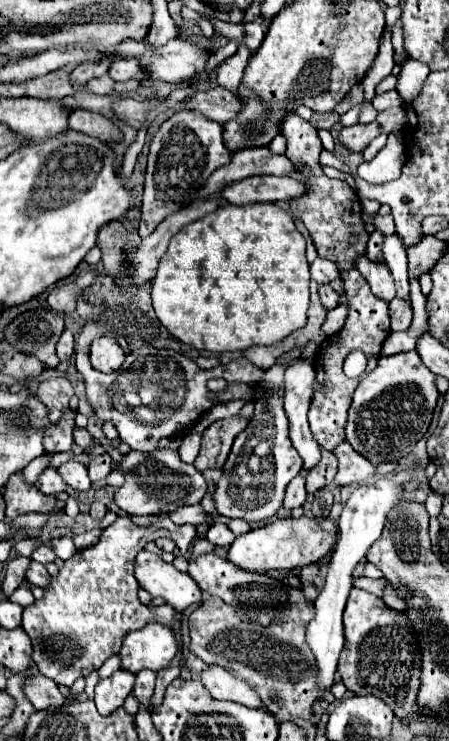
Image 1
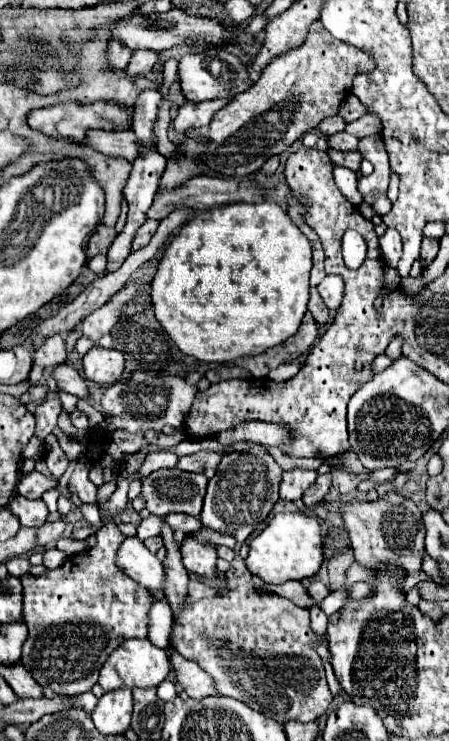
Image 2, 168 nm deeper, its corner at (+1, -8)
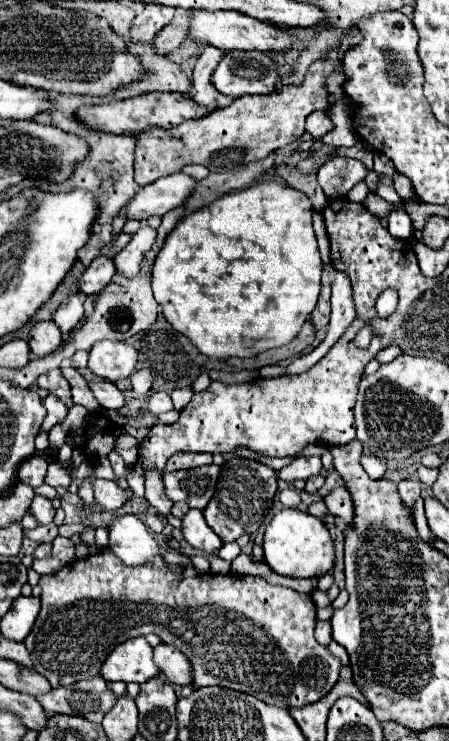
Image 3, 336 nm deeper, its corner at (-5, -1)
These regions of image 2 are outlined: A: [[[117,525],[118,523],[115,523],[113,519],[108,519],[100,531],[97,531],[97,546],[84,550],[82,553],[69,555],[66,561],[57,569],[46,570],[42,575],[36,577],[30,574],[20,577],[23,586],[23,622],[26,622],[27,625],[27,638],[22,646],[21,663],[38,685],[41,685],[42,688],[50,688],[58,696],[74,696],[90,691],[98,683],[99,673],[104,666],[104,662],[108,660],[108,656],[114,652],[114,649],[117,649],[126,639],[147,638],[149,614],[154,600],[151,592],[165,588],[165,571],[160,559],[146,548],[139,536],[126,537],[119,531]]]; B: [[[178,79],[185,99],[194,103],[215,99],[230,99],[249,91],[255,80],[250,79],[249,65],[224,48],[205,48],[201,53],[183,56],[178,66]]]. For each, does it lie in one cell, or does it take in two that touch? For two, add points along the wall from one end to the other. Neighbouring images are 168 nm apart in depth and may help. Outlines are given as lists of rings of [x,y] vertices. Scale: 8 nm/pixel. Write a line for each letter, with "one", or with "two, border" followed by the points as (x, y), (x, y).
A: two, border (126, 537), (117, 547), (115, 564), (127, 576), (143, 585), (150, 592)
B: one

